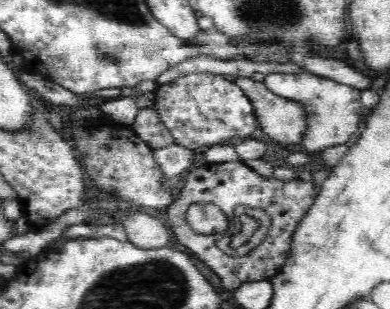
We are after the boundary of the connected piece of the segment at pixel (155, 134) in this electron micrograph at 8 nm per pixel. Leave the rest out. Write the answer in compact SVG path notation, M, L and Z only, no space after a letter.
M152 107L139 108L131 130L152 148L164 148L176 143L176 139L161 122L159 114Z

